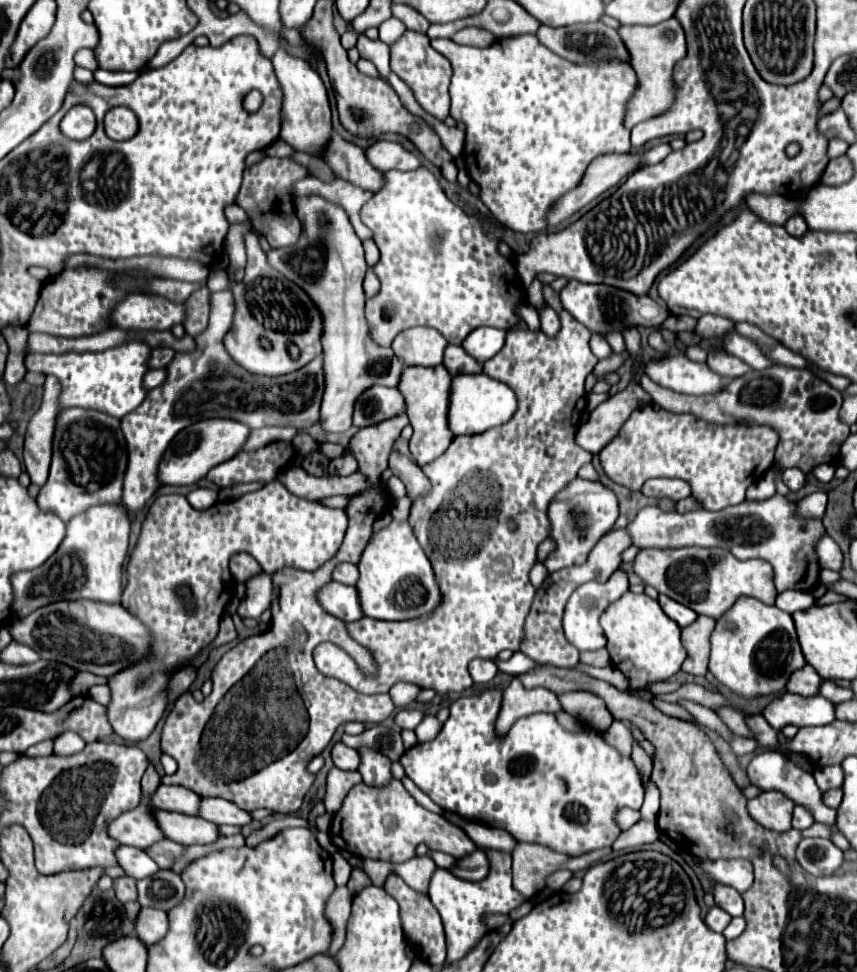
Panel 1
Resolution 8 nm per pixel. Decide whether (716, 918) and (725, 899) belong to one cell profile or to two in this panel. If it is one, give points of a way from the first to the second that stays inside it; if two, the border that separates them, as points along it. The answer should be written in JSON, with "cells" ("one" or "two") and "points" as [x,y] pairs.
{"cells":"two","points":[[716,904],[718,907],[720,907],[720,909],[723,909],[724,911],[726,911],[726,913],[729,913],[733,918]]}

